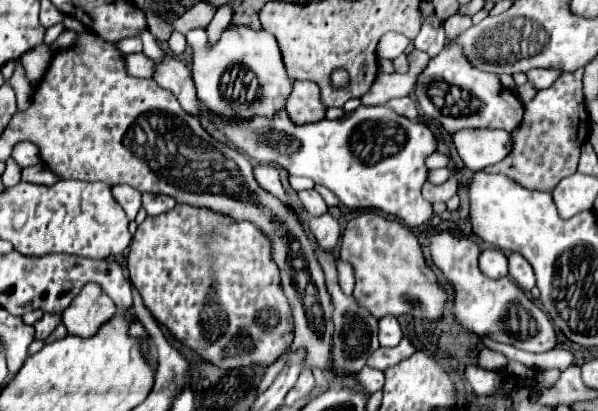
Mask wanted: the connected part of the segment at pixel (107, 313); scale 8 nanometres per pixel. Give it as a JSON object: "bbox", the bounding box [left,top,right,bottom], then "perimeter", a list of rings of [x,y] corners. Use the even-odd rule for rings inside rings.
{"bbox":[63,283,115,337],"perimeter":[[[87,283],[63,313],[63,323],[71,335],[91,337],[115,311],[113,299],[97,283]]]}

